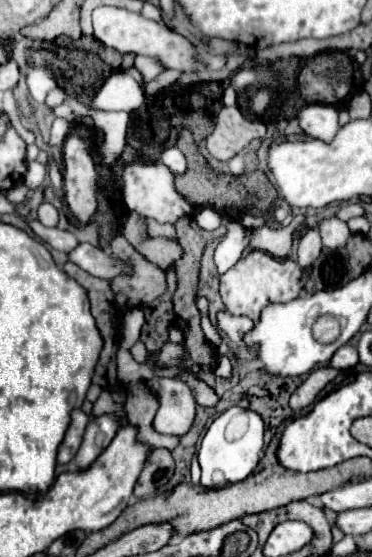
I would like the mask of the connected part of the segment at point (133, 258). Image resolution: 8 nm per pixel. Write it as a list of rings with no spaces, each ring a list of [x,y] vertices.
[[[121,234],[111,240],[111,254],[131,266],[131,274],[115,276],[109,282],[119,308],[131,310],[137,304],[149,304],[165,292],[165,270],[157,270],[157,266],[145,262]]]

